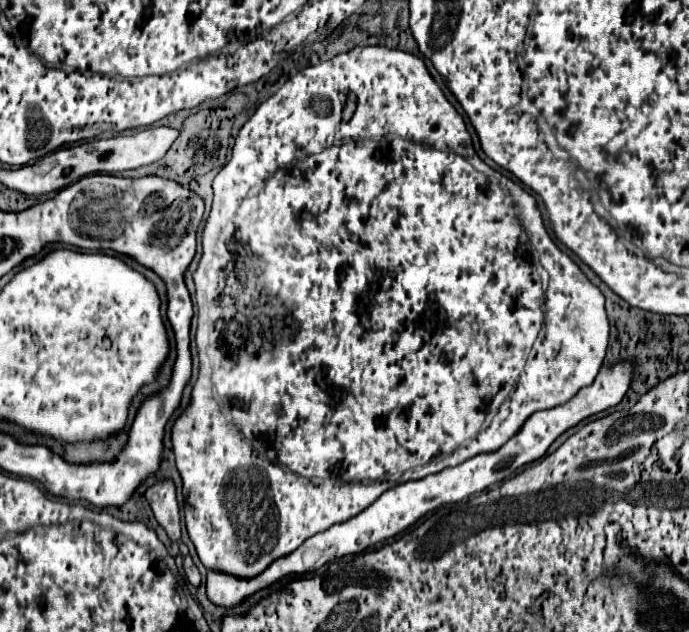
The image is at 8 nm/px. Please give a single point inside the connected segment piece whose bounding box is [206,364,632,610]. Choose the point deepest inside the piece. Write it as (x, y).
(400, 507)

